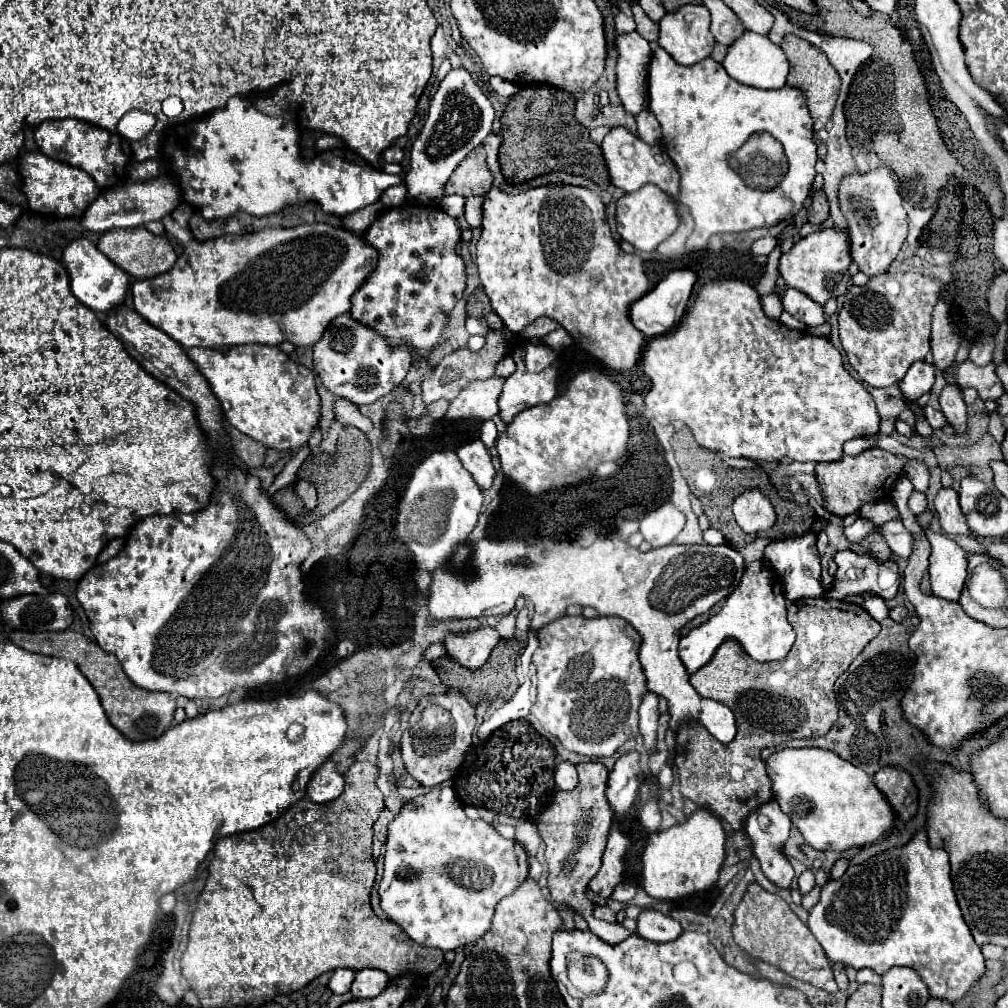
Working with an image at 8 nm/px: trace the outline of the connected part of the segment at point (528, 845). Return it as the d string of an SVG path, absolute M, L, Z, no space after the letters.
M523 822L523 824L515 826L515 840L525 848L525 852L529 856L535 856L539 850L539 844L541 844L539 832L537 832L535 824L531 824L531 822Z

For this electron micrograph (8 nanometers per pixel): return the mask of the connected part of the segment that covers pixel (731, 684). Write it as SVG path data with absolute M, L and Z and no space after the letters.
M805 598L789 604L787 612L797 640L783 660L761 664L745 654L737 642L723 642L715 658L691 674L689 680L699 696L723 702L733 710L737 736L733 742L721 744L711 736L690 736L704 729L702 726L679 729L684 733L675 738L675 766L681 794L727 820L733 830L743 830L745 818L767 800L773 800L771 778L765 772L761 750L793 738L825 736L837 722L835 680L881 630L877 620L851 602Z

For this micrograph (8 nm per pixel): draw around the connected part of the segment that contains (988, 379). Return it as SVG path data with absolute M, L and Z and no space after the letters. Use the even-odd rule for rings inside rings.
M965 360L957 368L957 384L961 388L975 388L981 400L997 400L1003 396L1003 384L995 376L995 364L989 363L987 366L975 366L971 360Z

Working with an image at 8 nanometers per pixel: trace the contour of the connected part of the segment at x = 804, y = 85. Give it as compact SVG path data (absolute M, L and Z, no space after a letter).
M787 34L783 38L783 42L781 42L781 48L783 48L783 52L785 52L787 60L789 60L789 66L791 66L789 76L787 76L787 86L795 86L795 88L805 92L809 112L811 112L811 116L815 120L815 132L819 132L827 124L831 114L833 114L835 100L837 100L837 94L839 94L839 86L841 86L841 78L839 78L837 70L829 64L827 56L819 48L815 48L809 42L801 40L799 36Z

